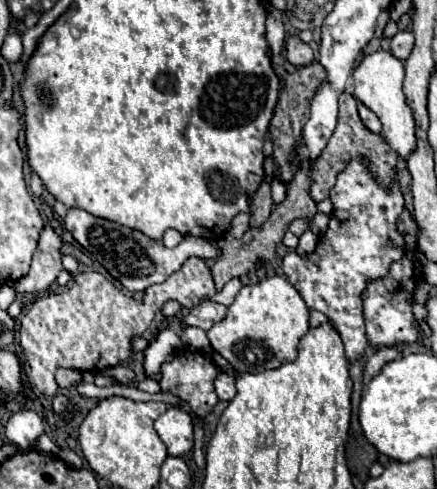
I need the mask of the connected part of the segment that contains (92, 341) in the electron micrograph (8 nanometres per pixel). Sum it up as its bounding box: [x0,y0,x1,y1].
[20,257,216,397]

